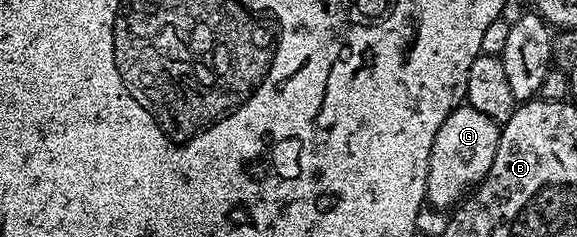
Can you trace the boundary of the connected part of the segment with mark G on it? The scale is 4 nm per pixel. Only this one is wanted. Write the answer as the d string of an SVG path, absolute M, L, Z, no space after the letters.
M470 105L457 106L435 137L430 178L427 181L427 202L439 210L462 203L491 173L500 133L500 123L485 116L485 112L477 112L477 108Z

